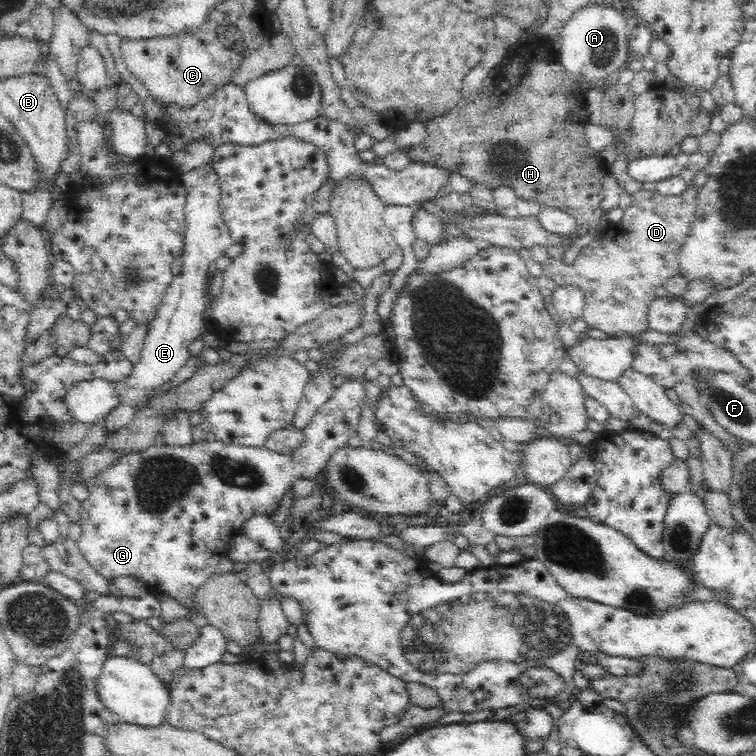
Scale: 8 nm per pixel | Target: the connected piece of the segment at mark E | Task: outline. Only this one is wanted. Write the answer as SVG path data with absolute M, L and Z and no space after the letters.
M211 165L196 168L178 177L182 185L189 190L185 204L186 232L181 255L183 270L170 282L162 304L157 309L156 318L149 324L141 356L138 362L134 363L132 375L114 384L124 402L129 402L136 414L140 410L146 410L152 404L152 396L156 394L156 390L166 386L186 365L191 358L188 346L197 339L211 338L213 329L203 318L203 311L209 299L205 292L206 272L210 264L224 256L226 248L235 243L228 225L221 217L220 187Z

